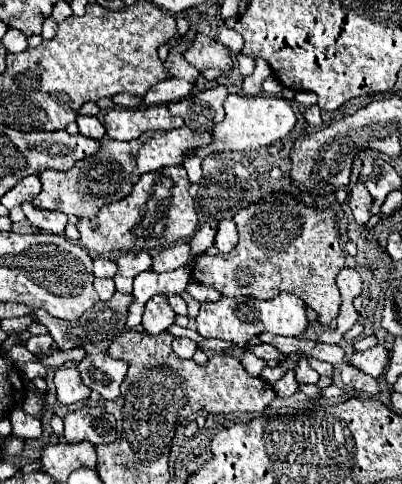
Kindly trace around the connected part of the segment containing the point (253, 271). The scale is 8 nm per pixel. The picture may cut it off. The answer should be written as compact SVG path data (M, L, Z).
M273 192L265 194L265 198L261 198L259 202L239 210L233 220L237 224L239 244L229 254L197 256L191 268L191 274L197 282L223 292L223 296L253 296L259 300L271 300L279 296L279 292L291 292L297 294L309 308L319 314L321 324L329 324L337 318L341 308L341 296L335 284L335 276L345 266L345 252L341 248L337 228L339 218L333 208L319 210L295 200L289 192Z

